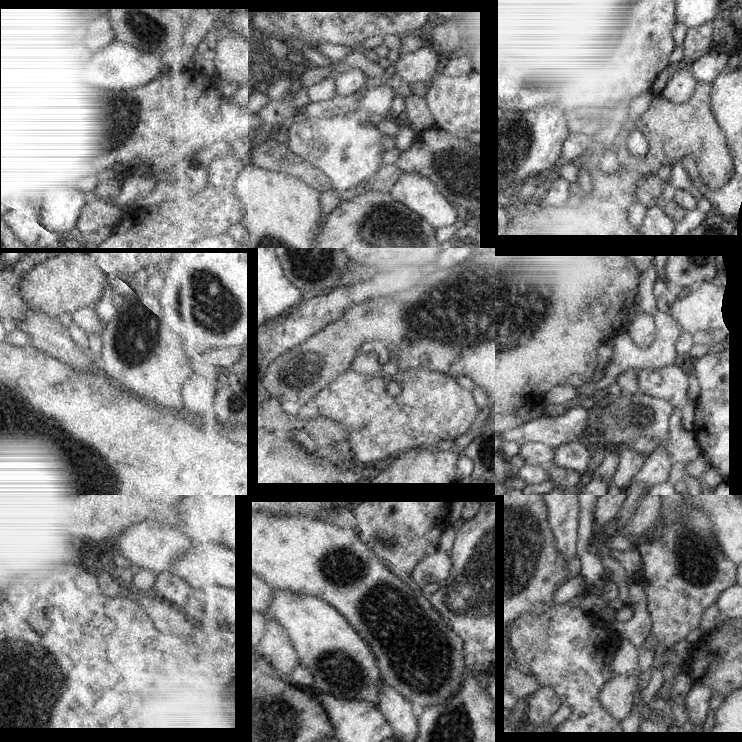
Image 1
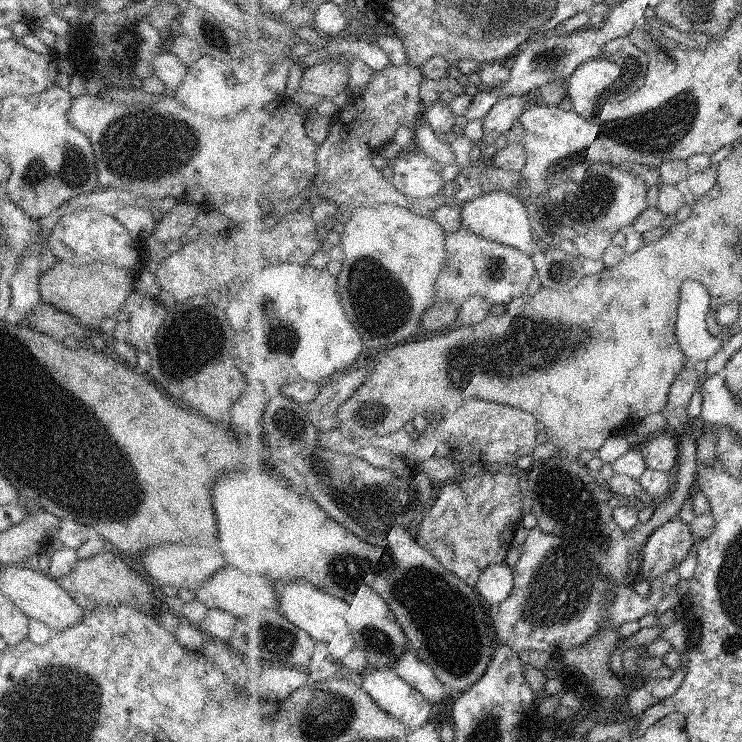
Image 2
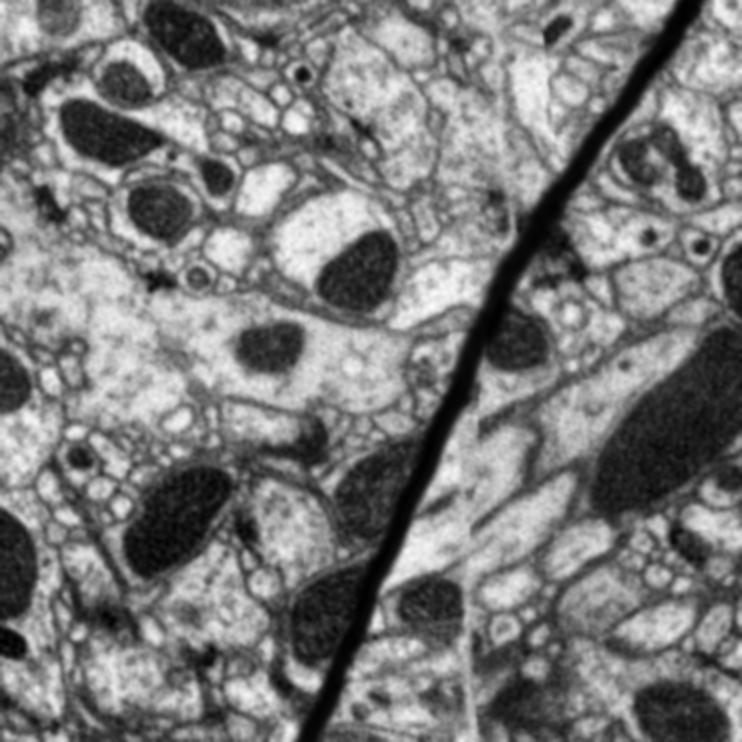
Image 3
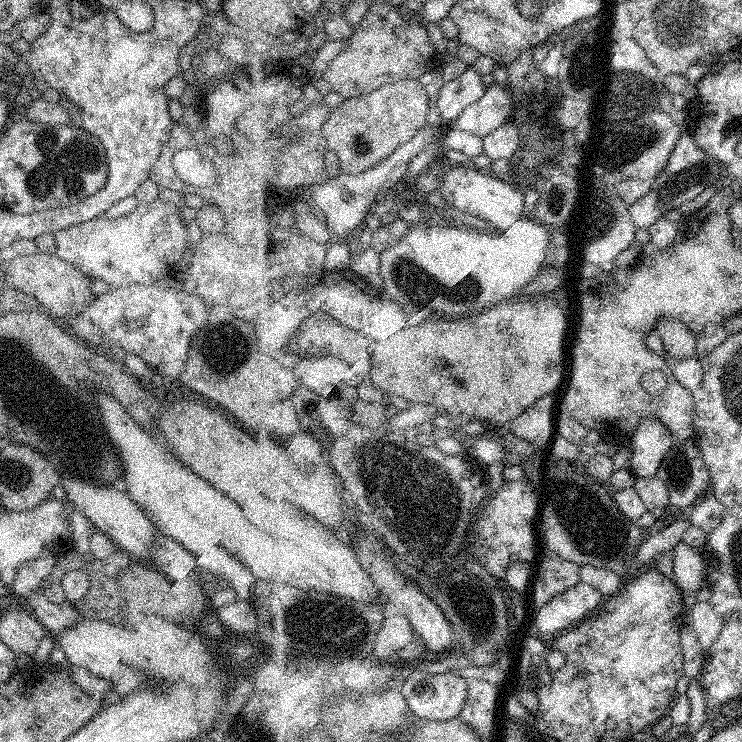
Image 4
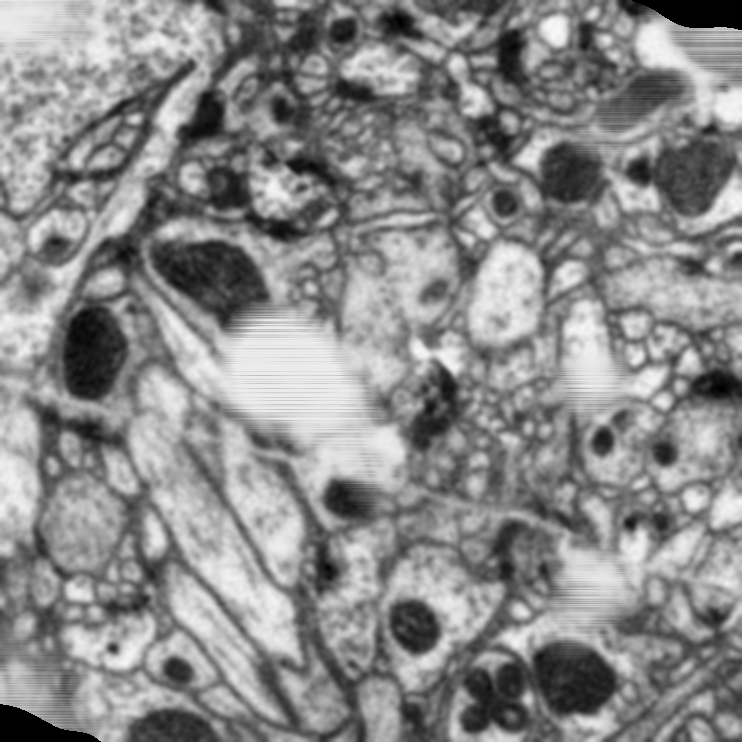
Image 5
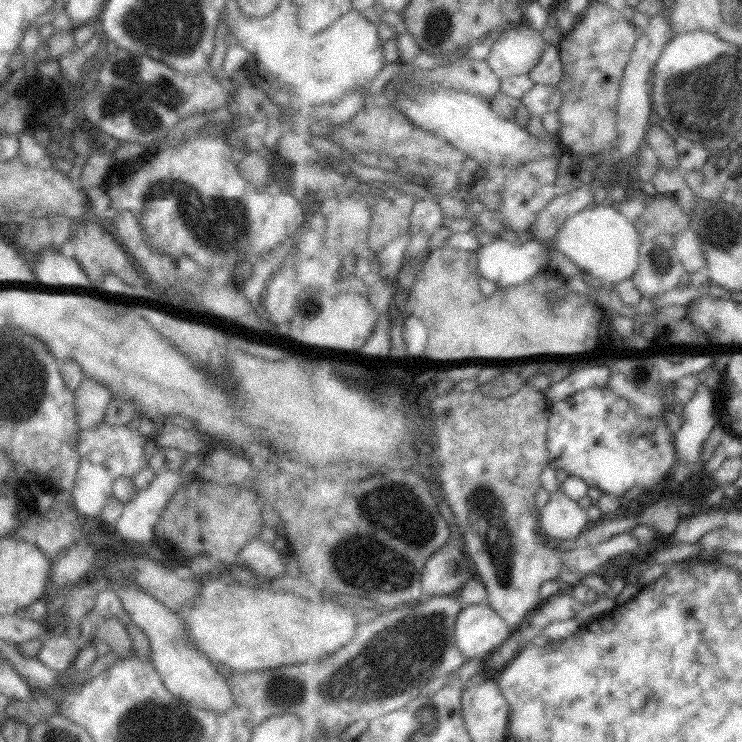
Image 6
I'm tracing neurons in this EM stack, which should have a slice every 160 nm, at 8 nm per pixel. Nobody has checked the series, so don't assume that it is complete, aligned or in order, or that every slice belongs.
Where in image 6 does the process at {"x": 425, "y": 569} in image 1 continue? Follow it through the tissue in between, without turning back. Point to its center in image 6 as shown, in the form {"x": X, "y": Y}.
{"x": 563, "y": 518}

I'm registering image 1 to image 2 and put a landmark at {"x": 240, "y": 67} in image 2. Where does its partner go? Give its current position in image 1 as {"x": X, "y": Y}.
{"x": 161, "y": 44}

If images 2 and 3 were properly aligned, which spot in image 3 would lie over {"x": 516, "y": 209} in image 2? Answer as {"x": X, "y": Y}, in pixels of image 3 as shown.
{"x": 230, "y": 185}

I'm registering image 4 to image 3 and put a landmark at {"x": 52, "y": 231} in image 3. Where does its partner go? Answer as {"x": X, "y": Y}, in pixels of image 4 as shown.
{"x": 684, "y": 231}

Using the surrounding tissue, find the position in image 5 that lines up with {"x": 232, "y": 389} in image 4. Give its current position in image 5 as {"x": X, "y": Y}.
{"x": 319, "y": 497}

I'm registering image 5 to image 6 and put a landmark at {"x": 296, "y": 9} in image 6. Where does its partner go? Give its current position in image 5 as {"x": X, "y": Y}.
{"x": 646, "y": 579}

